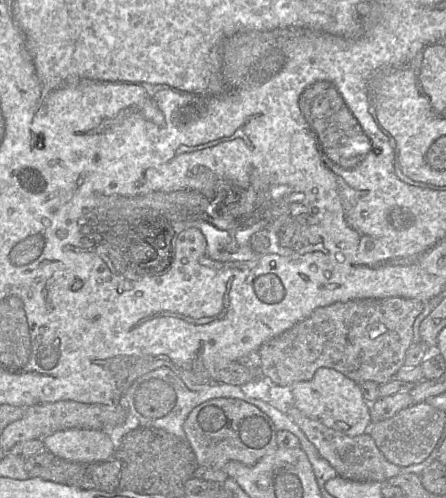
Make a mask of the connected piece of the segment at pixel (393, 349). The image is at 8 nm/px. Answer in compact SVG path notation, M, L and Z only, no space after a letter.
M389 297L354 299L316 308L307 318L259 347L255 354L257 371L280 386L310 380L321 367L333 368L358 384L364 381L386 383L403 367L406 351L413 344L413 324L424 304L425 301L417 298Z

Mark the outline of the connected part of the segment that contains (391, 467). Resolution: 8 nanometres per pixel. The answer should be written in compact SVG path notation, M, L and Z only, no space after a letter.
M295 406L290 408L287 414L315 446L319 454L336 470L338 476L359 482L386 482L389 478L400 474L400 467L384 457L368 432L357 436L348 436L306 416Z

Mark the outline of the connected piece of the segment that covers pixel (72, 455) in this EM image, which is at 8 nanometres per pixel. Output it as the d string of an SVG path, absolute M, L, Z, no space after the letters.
M67 429L43 439L46 450L65 460L96 463L111 459L115 441L102 430Z

